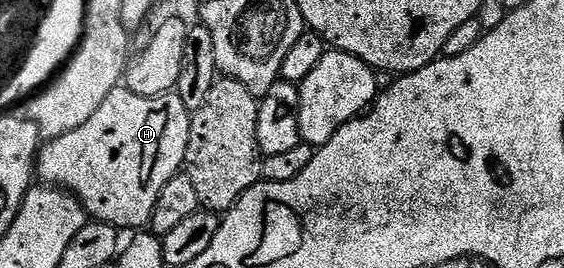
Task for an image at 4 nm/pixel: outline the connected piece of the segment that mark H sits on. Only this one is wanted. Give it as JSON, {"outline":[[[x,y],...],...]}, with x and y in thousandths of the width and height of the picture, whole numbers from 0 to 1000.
{"outline":[[[209,325],[202,340],[195,340],[195,354],[188,354],[188,369],[181,369],[181,399],[174,399],[174,414],[167,414],[167,429],[160,429],[160,444],[152,444],[152,459],[145,459],[145,474],[131,474],[131,489],[124,489],[94,526],[78,526],[73,537],[71,567],[64,575],[62,657],[76,687],[105,698],[138,739],[144,765],[149,769],[151,795],[156,799],[161,821],[184,825],[215,862],[225,862],[225,854],[248,862],[264,836],[282,716],[287,713],[294,683],[301,679],[307,657],[324,634],[330,534],[337,534],[339,470],[340,422],[323,384],[317,347],[307,340],[303,347],[291,347],[284,362],[254,362],[252,354],[238,354],[238,340],[230,340],[229,332]]]}

